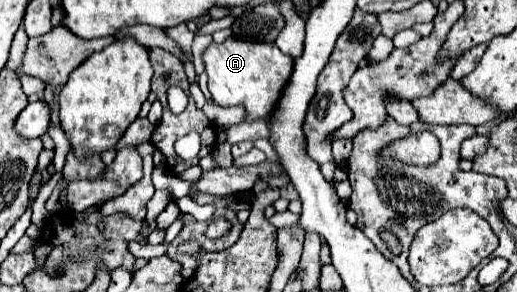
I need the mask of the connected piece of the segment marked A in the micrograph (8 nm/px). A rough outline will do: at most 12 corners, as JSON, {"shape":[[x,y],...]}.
{"shape":[[228,38],[204,52],[208,90],[270,122],[294,60]]}

